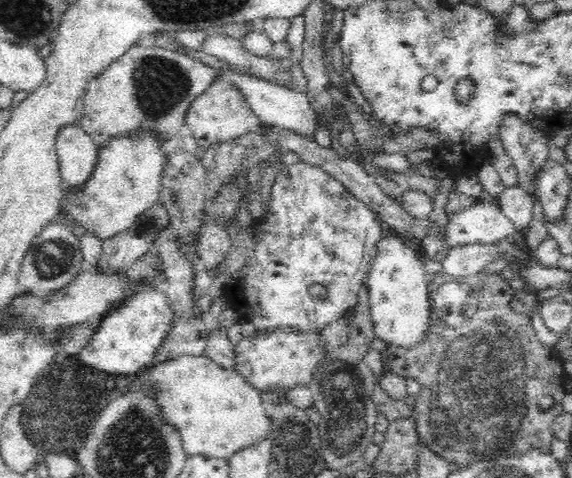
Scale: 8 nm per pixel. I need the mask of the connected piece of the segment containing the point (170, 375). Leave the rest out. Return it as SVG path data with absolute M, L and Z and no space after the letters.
M181 354L172 361L155 362L154 378L161 389L160 406L166 421L176 425L184 437L184 450L190 456L228 460L234 453L252 448L274 433L274 422L268 415L261 393L249 385L232 367L220 366L205 354Z

